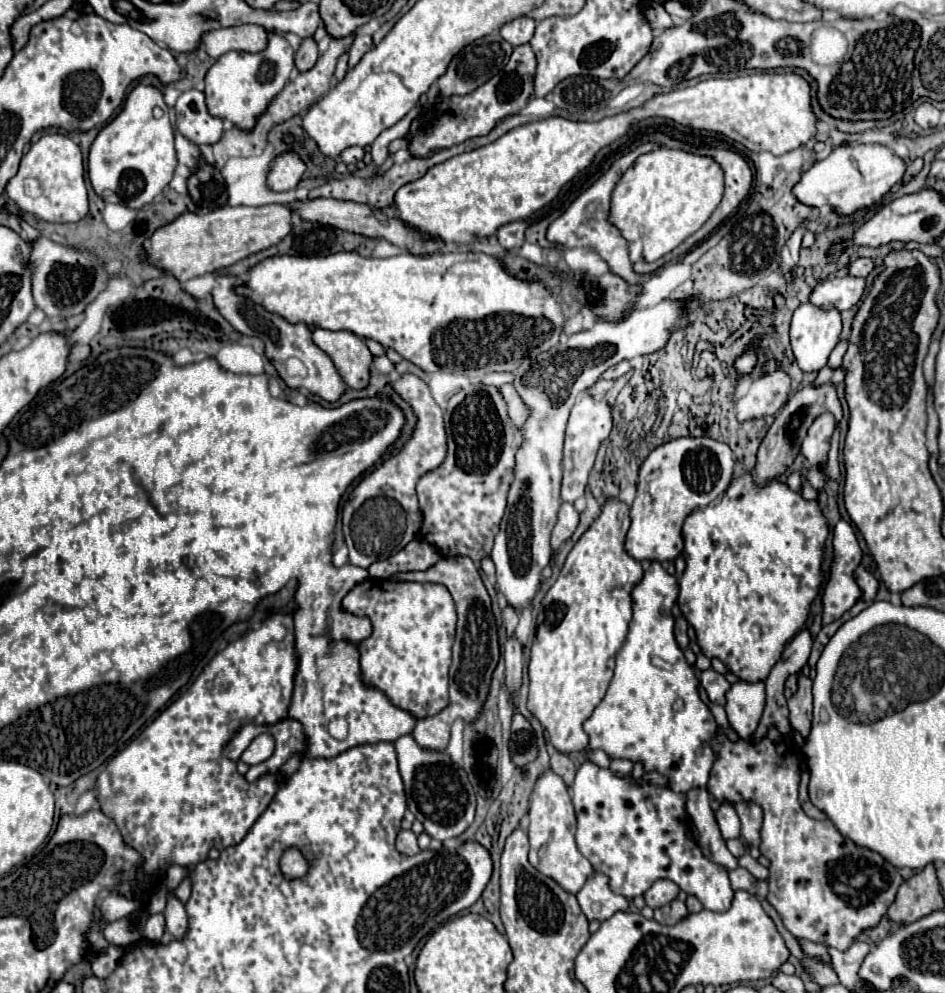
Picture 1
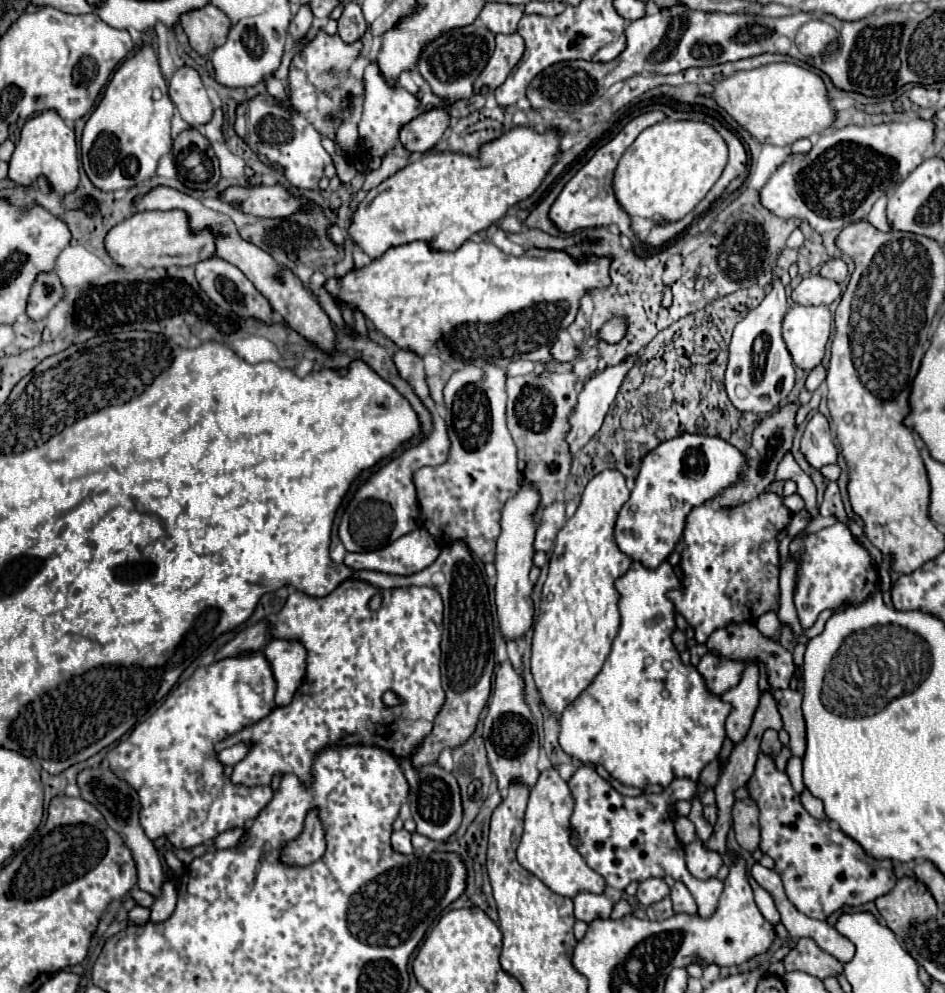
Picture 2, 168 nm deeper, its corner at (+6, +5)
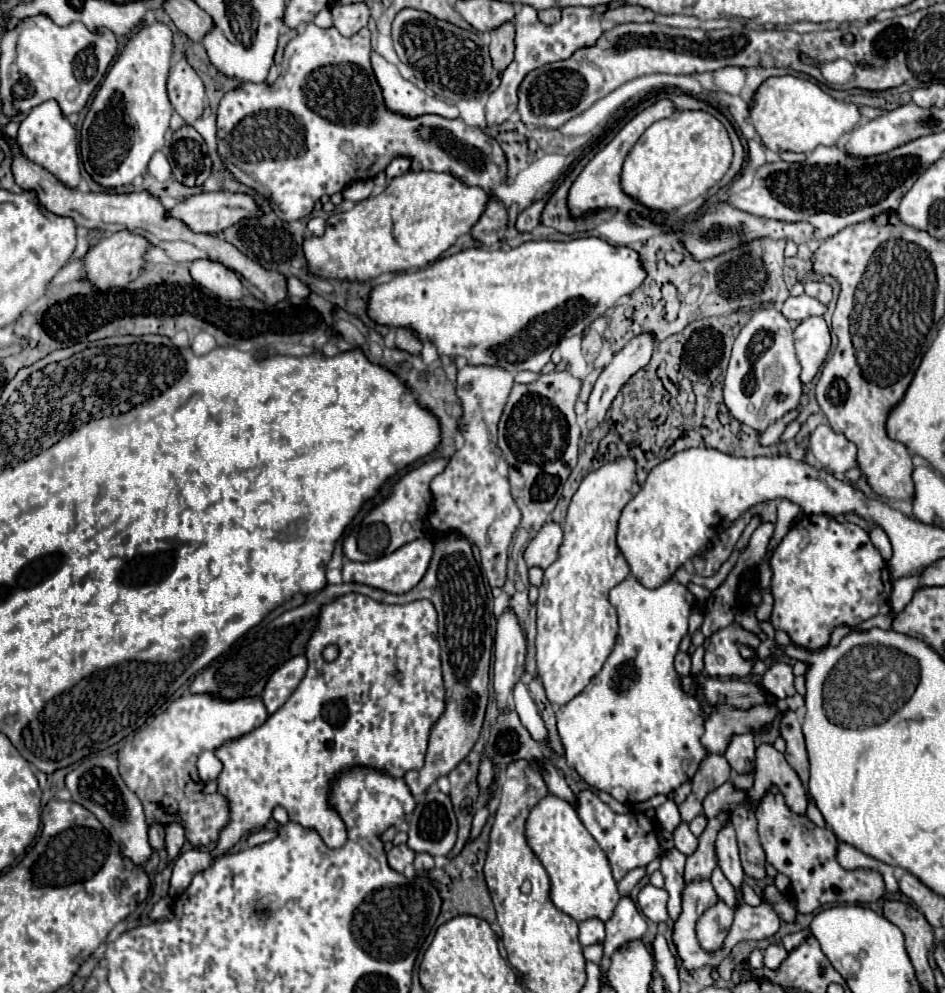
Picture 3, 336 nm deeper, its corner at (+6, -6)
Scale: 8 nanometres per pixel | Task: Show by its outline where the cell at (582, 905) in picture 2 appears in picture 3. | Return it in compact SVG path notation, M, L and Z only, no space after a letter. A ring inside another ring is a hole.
M585 920L579 924L579 942L583 946L601 944L605 940L605 924L601 920Z

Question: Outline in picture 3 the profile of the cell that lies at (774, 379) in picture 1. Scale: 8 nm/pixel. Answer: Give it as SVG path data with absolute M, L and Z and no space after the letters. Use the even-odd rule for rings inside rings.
M775 308L757 310L751 320L739 332L731 362L725 376L725 406L743 424L751 426L759 434L787 412L799 406L803 384L799 380L801 366L793 348L793 328L787 318Z

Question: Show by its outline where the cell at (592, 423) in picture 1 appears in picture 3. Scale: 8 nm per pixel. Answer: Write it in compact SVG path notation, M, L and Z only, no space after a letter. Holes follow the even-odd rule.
M643 332L629 340L621 352L617 352L609 366L603 368L601 376L595 382L595 388L587 402L587 428L595 428L603 422L607 408L611 406L613 398L619 394L621 386L647 362L651 360L651 352L655 348L655 336Z

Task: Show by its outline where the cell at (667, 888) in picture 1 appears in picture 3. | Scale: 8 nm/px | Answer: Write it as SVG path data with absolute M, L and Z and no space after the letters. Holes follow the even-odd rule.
M647 884L639 892L637 906L651 922L665 922L669 920L667 900L669 900L669 892L665 892L665 888L655 888L653 884Z

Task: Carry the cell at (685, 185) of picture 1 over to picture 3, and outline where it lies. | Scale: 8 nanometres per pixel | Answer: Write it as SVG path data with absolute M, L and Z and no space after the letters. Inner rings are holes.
M677 110L665 120L653 122L625 158L621 186L641 204L671 212L705 194L725 176L733 148L725 126L705 110Z

